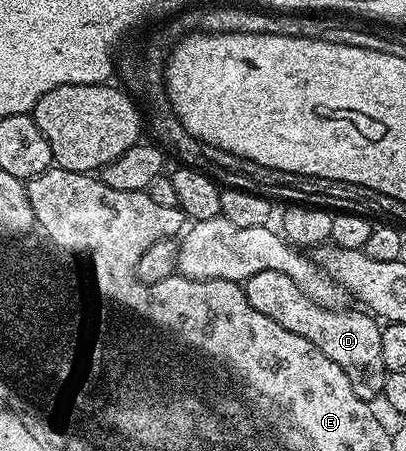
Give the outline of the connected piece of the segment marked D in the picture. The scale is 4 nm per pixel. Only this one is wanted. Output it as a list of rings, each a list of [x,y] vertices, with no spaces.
[[[276,270],[257,272],[249,276],[242,287],[249,304],[253,304],[257,312],[269,316],[269,320],[277,320],[281,328],[289,328],[289,332],[305,336],[305,340],[321,348],[321,352],[325,352],[325,356],[329,356],[333,364],[341,364],[361,398],[370,399],[371,394],[378,395],[382,391],[385,371],[381,360],[381,326],[370,313],[357,308],[339,310],[340,308],[322,306],[320,302],[314,302],[309,295],[301,292],[301,288],[297,288],[297,284],[293,284],[293,280],[285,276],[285,272]]]

